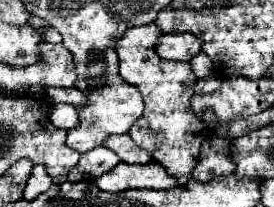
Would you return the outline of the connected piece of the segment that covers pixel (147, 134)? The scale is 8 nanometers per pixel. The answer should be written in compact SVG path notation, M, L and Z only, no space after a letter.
M150 23L128 29L116 41L116 53L120 59L120 77L132 83L144 97L144 115L132 125L130 137L142 149L146 149L156 163L166 167L172 177L178 177L178 185L184 185L196 165L202 139L208 135L194 117L190 117L190 97L198 83L190 65L160 59L156 43L162 33Z

